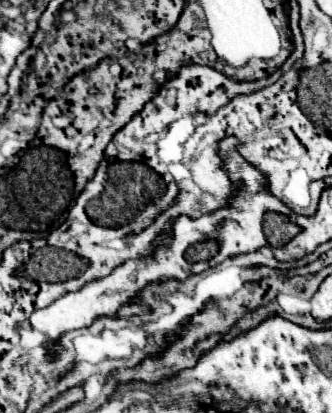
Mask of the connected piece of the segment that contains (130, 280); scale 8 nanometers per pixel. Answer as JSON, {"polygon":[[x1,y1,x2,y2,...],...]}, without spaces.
{"polygon":[[226,138,220,144,220,152,226,160,226,168,230,172,230,178,242,180,242,188,238,196,230,202,230,206,204,214,198,220,190,220,188,216,180,216,174,222,174,236,172,238,160,238,160,248,152,258,136,258,124,262,120,268,116,268,110,276,88,282,82,290,78,292,68,292,66,296,58,298,52,302,48,308,36,310,30,316,30,324,34,330,44,334,44,344,46,346,56,346,62,338,62,334,76,330,76,328,88,328,96,318,108,316,116,318,118,310,132,302,142,288,146,288,152,282,164,282,164,280,186,280,192,274,200,274,226,258,240,256,240,254,250,254,266,246,266,238,262,234,262,218,266,212,276,212,276,214,290,214,290,210,284,204,278,204,276,198,266,190,264,176,250,166,238,152,236,152,236,138]]}

